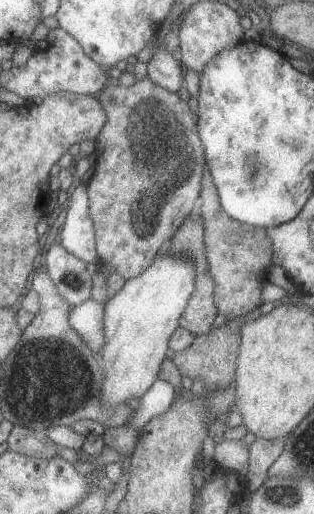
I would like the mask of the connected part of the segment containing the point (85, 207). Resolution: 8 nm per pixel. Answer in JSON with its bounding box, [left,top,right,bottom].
[61,183,102,263]

